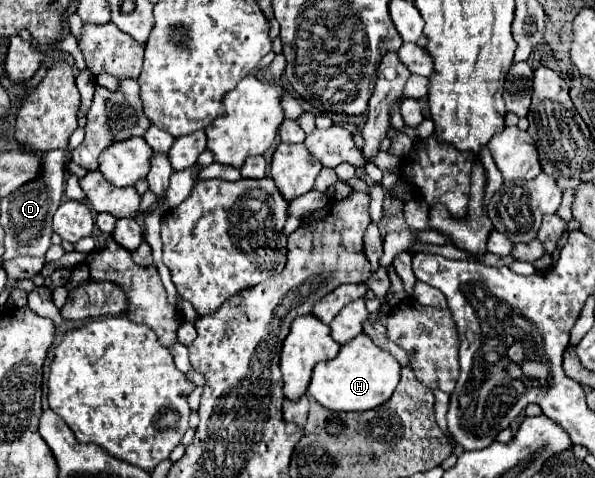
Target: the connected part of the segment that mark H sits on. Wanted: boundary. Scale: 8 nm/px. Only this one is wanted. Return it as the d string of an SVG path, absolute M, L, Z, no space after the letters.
M358 335L342 345L332 361L314 367L308 393L330 411L366 411L386 403L400 381L401 366L388 351L376 347L368 335Z

